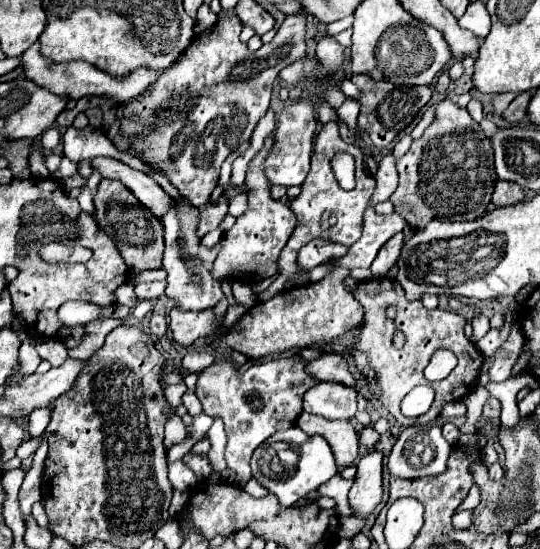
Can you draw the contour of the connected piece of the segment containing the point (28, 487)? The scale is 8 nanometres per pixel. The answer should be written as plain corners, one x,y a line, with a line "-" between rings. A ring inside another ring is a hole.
43,434
43,438
41,438
41,446
35,452
33,466
25,474
25,480
23,480
21,490
19,490
19,504
21,504
23,516
29,516
31,514
31,504
41,498
39,486
41,486
41,474
43,474
45,458
47,458
47,434

